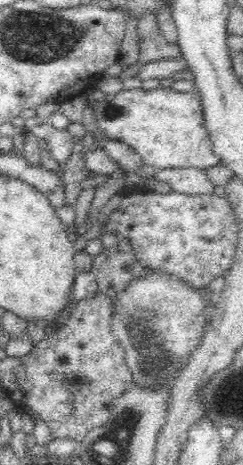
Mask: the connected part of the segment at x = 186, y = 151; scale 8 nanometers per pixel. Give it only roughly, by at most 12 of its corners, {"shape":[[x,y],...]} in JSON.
{"shape":[[121,89],[93,115],[157,169],[217,161],[195,91]]}

